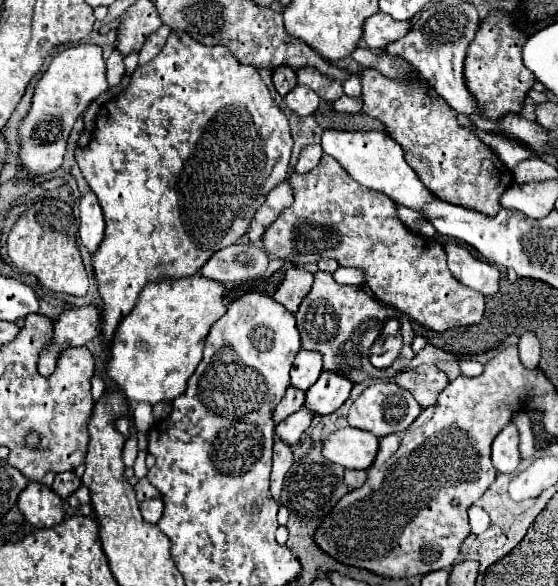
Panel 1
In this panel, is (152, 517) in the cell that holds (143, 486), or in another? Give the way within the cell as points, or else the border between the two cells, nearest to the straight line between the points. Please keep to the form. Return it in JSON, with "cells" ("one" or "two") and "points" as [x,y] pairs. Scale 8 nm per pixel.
{"cells":"two","points":[[139,503],[143,503],[144,501],[155,498],[162,499]]}

